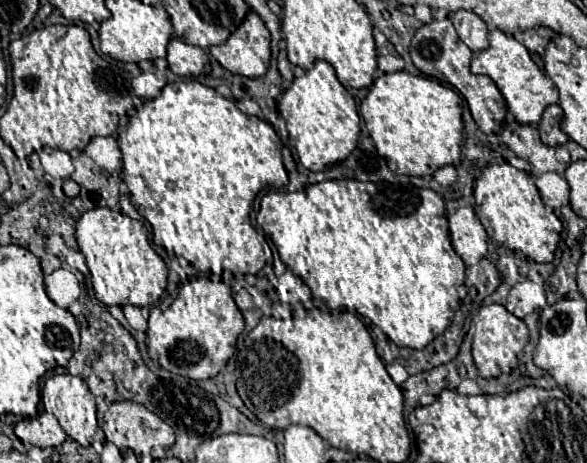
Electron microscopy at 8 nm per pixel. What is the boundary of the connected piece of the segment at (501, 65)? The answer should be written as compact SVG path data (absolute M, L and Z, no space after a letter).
M492 30L488 34L488 40L490 40L490 46L472 58L472 64L470 64L472 74L486 74L496 82L496 86L500 88L508 104L508 110L514 114L514 118L520 124L538 124L544 108L558 102L558 90L554 82L534 64L526 46L520 44L516 38L500 30Z

